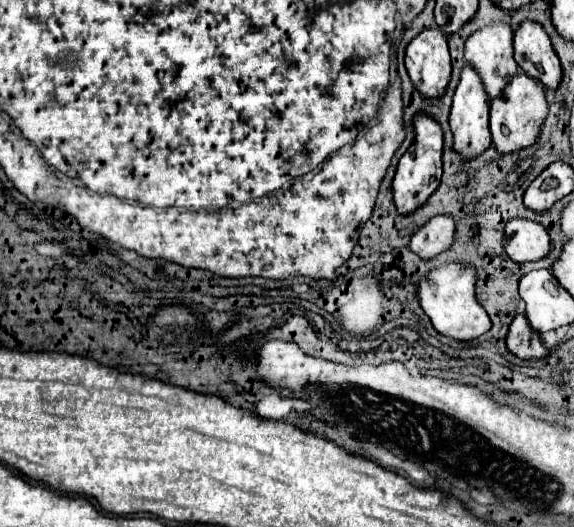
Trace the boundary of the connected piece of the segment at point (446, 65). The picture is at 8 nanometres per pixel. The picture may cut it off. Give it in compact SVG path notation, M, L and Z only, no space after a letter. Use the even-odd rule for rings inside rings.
M424 28L406 48L404 64L416 90L428 98L444 94L450 82L450 54L440 28Z

